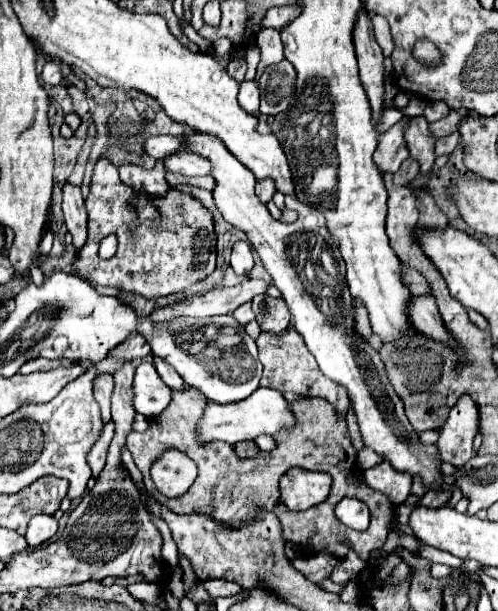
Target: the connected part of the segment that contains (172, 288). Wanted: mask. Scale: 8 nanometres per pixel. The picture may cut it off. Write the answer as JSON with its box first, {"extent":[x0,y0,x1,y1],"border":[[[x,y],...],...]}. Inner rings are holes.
{"extent":[75,159,217,299],"border":[[[99,159],[85,205],[89,213],[89,239],[83,251],[77,255],[75,271],[89,283],[109,285],[127,293],[141,293],[143,297],[153,299],[187,289],[195,281],[213,273],[217,253],[213,217],[197,199],[181,195],[177,189],[171,189],[167,197],[137,193],[121,183],[117,167],[111,161]],[[93,227],[97,251],[101,239],[111,233],[117,235],[117,253],[111,259],[101,259],[99,255],[93,255]]]}

